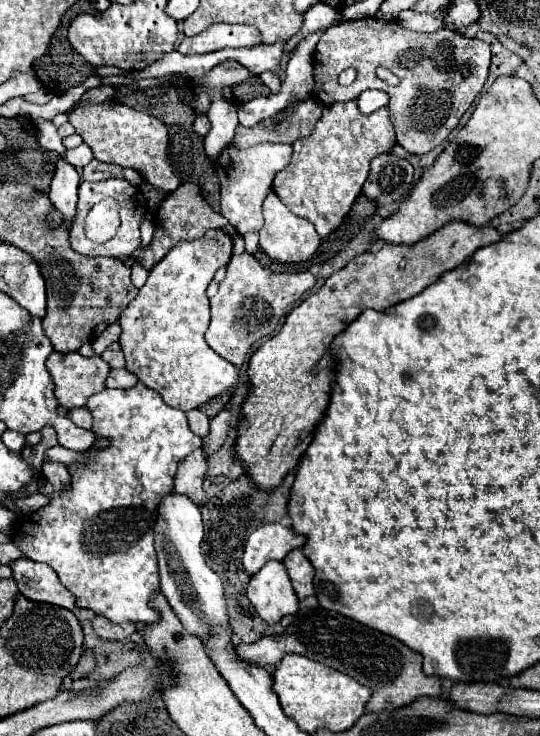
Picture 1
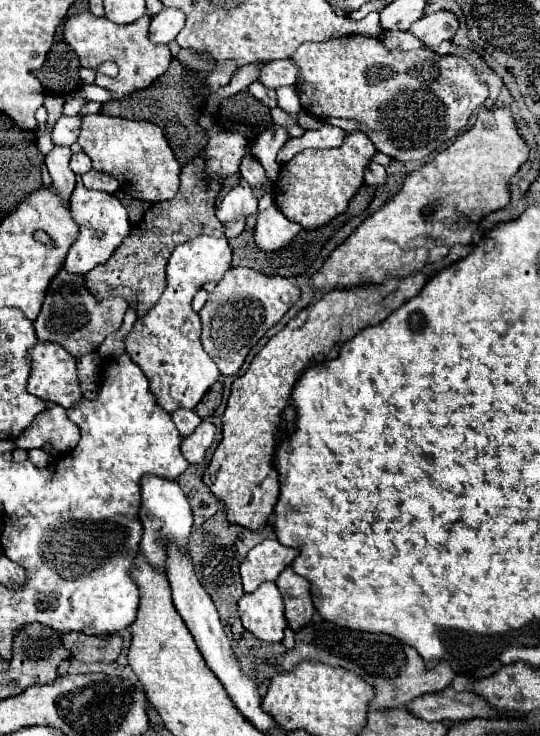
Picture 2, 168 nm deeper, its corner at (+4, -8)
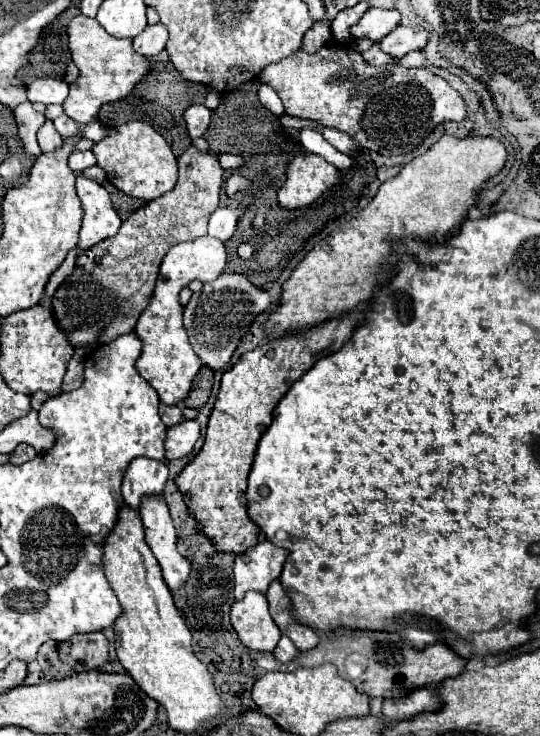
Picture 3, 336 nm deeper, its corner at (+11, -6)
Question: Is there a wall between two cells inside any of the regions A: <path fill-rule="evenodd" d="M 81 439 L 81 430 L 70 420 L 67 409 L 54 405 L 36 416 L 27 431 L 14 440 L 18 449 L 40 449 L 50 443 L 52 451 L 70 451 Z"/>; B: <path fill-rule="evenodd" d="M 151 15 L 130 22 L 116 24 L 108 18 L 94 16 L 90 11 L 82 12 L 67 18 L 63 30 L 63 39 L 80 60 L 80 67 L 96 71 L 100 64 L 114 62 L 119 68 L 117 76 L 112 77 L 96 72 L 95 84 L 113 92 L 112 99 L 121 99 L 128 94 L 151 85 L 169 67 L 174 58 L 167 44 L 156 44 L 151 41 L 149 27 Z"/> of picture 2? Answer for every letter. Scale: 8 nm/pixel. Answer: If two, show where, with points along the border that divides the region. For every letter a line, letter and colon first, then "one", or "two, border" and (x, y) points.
A: one
B: one

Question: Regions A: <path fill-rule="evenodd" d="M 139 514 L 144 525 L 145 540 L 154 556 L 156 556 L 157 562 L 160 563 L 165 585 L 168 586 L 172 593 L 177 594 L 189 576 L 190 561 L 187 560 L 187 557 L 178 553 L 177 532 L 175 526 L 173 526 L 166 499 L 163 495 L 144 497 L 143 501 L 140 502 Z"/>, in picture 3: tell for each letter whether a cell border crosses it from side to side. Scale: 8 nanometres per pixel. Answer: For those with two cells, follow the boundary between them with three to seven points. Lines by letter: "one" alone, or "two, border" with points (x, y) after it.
A: one

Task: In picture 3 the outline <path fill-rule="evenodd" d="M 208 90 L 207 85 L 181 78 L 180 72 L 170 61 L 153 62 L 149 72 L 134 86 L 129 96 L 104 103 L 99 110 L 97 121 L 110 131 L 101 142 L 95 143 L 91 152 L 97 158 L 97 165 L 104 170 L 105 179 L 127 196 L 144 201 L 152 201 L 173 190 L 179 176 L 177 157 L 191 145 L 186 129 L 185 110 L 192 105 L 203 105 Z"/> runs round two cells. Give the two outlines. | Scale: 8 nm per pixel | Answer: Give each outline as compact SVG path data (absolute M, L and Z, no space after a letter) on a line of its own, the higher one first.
M170 61L153 62L146 76L134 86L129 96L120 100L104 103L99 110L97 121L109 130L120 125L138 121L152 125L156 132L163 135L169 143L173 154L180 157L184 149L191 145L190 136L186 129L185 110L192 105L203 105L209 87L181 78L180 72Z
M131 121L110 130L101 142L92 147L97 165L104 170L105 179L127 196L152 201L173 190L178 180L177 157L152 125Z

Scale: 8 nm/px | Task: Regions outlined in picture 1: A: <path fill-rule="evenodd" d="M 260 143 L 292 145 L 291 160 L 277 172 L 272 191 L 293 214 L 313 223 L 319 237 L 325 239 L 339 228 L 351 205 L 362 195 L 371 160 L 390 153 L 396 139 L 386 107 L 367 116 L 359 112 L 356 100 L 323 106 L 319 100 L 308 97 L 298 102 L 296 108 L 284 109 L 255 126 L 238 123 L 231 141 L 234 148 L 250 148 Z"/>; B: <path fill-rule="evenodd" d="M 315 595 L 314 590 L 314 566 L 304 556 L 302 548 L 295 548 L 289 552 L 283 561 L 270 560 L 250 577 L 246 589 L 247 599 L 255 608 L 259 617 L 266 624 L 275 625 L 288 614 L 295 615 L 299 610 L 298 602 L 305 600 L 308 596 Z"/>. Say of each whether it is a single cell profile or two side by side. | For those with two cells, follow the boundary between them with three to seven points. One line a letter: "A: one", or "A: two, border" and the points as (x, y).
A: two, border (326, 106), (310, 134), (298, 137), (291, 144)
B: two, border (282, 561), (281, 563), (290, 579), (298, 601)

